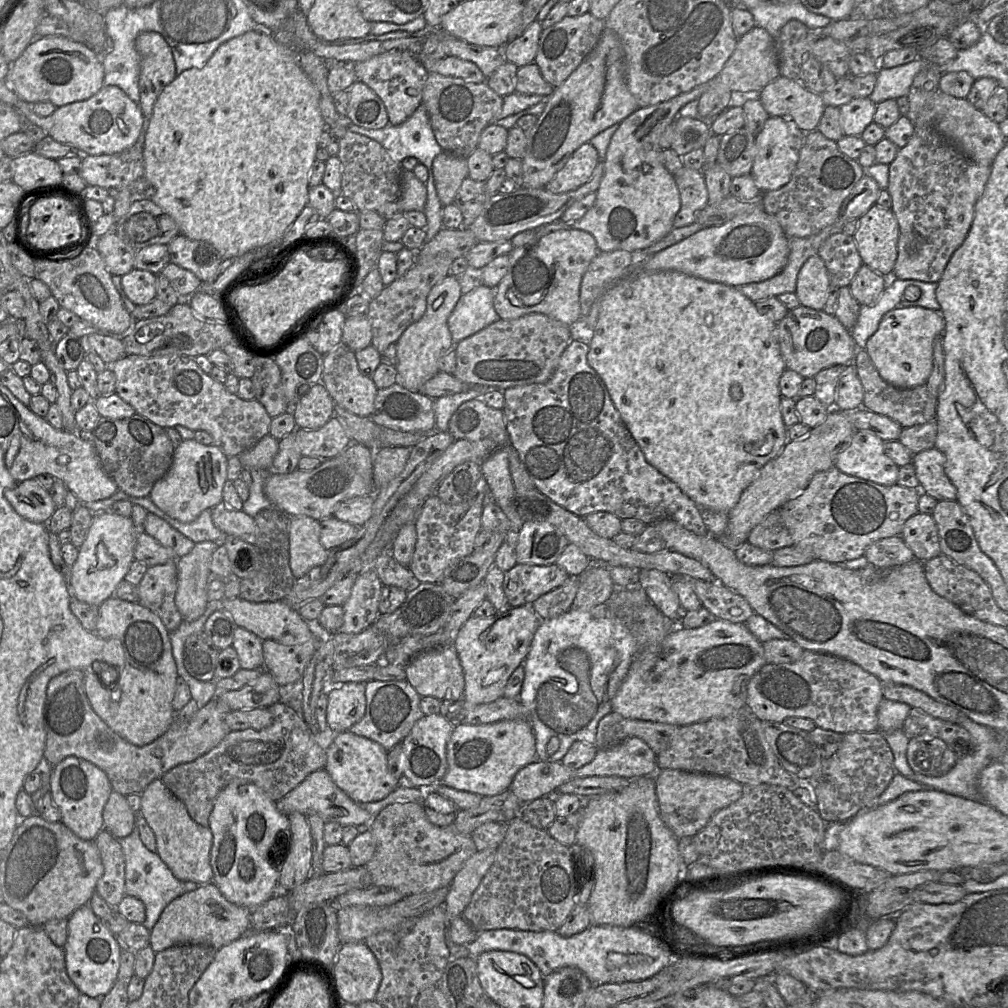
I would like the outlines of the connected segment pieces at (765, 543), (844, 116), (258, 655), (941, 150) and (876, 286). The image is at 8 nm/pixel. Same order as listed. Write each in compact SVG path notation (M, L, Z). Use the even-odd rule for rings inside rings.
M778 510L768 514L751 530L747 542L755 547L770 551L794 545L794 540Z
M869 97L853 98L839 107L844 135L861 136L865 128L874 120L877 104Z
M242 627L234 632L232 647L236 650L243 669L264 669L262 641L255 633Z
M915 127L915 131L910 141L899 149L895 159L889 164L889 183L887 187L888 193L892 198L891 210L895 214L899 224L899 239L898 239L898 255L894 266L893 274L901 280L919 280L923 282L938 283L941 279L945 267L947 266L952 254L964 242L974 218L975 204L982 196L989 176L991 174L991 166L983 166L975 163L962 154L954 145L945 140L932 128Z
M863 264L849 288L861 306L870 306L878 301L885 290L885 279L881 274Z

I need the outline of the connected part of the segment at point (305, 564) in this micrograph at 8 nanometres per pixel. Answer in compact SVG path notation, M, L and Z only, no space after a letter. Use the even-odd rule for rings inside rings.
M306 515L291 516L289 523L289 565L295 578L315 566L322 566L328 550L320 542L319 521Z

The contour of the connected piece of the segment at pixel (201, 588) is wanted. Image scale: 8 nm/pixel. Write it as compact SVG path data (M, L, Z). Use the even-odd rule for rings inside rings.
M212 541L195 543L188 554L177 559L175 604L184 621L193 622L206 610L211 559L220 544Z

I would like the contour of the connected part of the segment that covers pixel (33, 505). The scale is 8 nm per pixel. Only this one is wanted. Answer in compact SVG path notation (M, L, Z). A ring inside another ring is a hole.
M35 478L15 484L6 491L5 499L16 514L34 524L46 525L56 510L49 492Z

